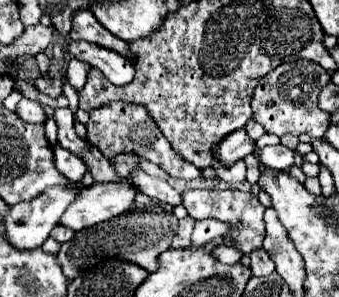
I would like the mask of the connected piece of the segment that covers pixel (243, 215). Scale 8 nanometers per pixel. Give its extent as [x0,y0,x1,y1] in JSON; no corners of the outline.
[182,189,264,255]

